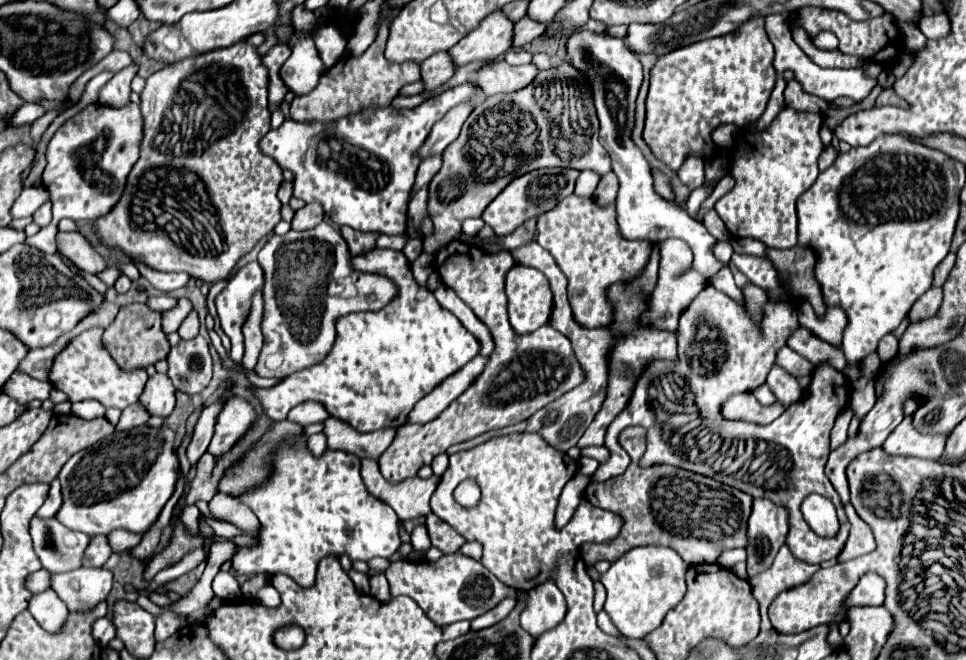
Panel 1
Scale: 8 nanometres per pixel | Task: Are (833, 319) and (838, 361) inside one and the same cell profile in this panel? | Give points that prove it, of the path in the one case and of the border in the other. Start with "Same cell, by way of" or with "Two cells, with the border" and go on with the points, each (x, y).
Two cells, with the border (798, 325), (808, 328), (818, 338), (840, 348)

